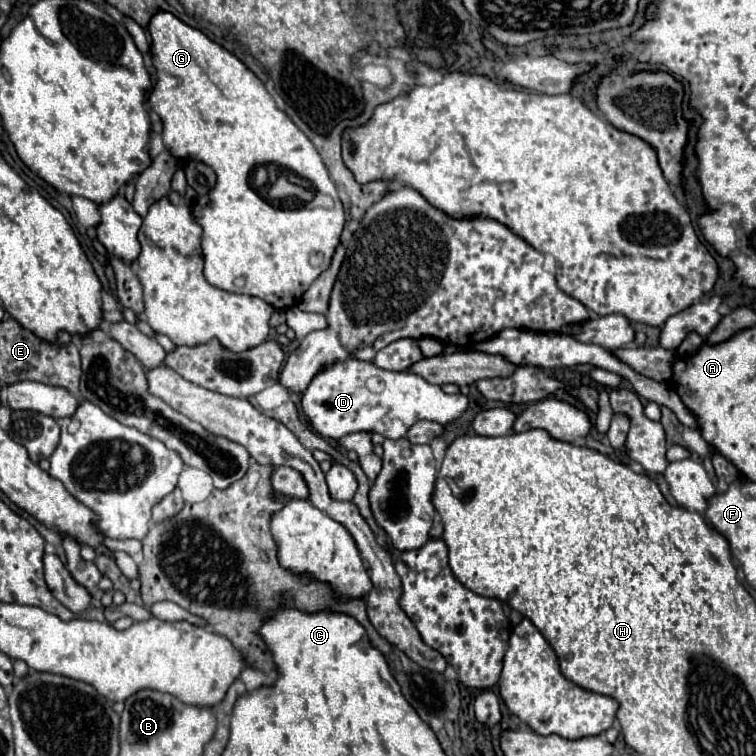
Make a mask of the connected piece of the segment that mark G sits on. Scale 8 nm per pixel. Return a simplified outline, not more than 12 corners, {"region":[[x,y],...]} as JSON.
{"region":[[161,9],[147,105],[217,187],[205,279],[291,309],[345,211],[259,77]]}

